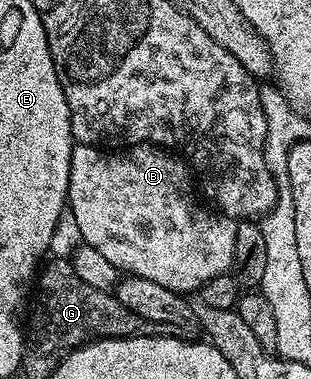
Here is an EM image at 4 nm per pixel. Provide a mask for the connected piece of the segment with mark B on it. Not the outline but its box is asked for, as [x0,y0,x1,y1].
[67,144,237,294]

